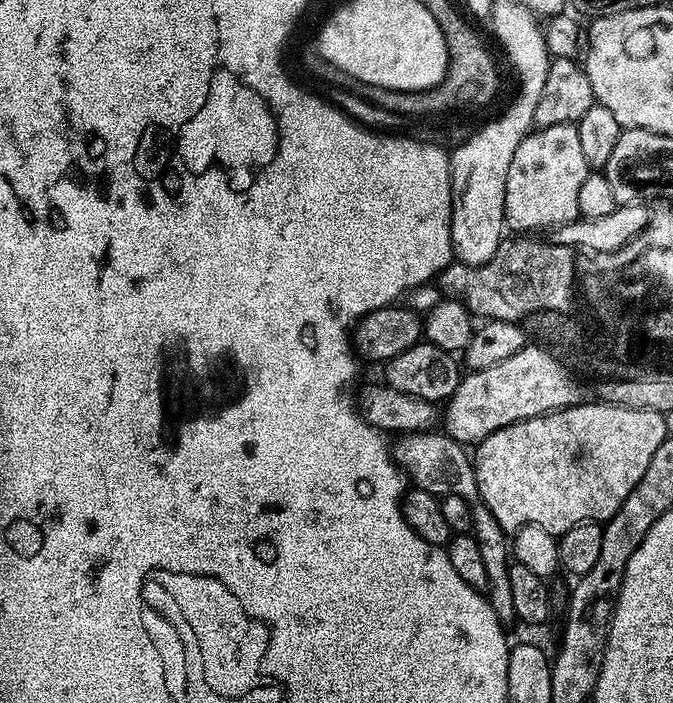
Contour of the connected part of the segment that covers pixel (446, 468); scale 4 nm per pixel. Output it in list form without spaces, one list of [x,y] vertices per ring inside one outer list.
[[[413,432],[405,433],[394,444],[394,456],[401,469],[413,485],[427,493],[434,493],[441,497],[458,496],[466,498],[471,503],[471,535],[479,543],[482,562],[486,567],[488,586],[486,595],[491,608],[501,620],[509,623],[515,619],[514,598],[511,597],[508,566],[510,563],[510,548],[508,536],[491,514],[489,508],[479,500],[477,494],[477,478],[471,457],[465,452],[465,447],[444,432]]]

